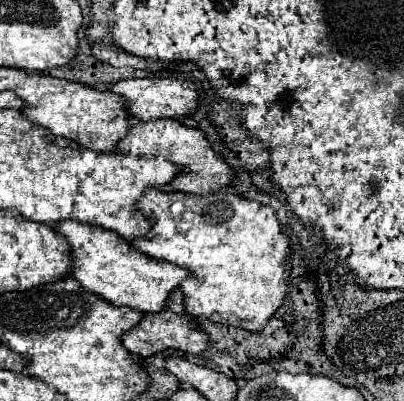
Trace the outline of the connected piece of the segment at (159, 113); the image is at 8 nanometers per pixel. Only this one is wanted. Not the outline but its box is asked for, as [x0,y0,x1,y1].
[110,79,198,121]

